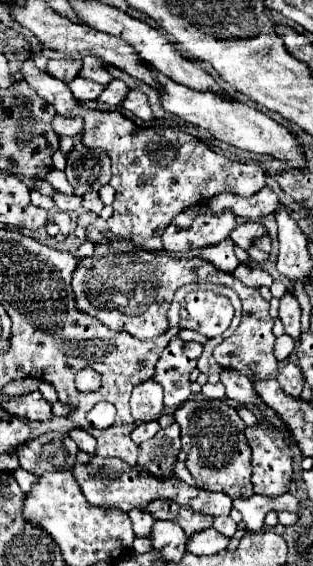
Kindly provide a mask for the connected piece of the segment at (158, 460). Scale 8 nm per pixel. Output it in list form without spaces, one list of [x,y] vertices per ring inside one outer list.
[[[171,424],[161,428],[153,438],[139,446],[137,464],[141,470],[151,472],[155,476],[173,474],[173,464],[181,450],[179,442],[179,424]]]

